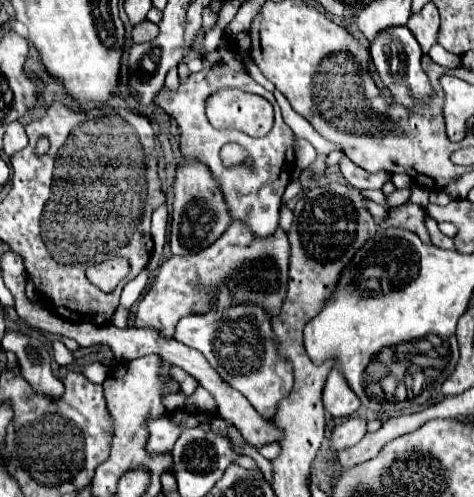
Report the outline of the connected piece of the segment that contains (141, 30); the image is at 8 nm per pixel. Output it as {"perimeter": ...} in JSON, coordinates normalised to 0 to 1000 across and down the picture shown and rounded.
{"perimeter":[[[302,40],[297,48],[289,48],[281,56],[281,85],[285,89],[297,89],[297,85],[319,85],[335,64],[335,52],[314,44],[314,40]]]}

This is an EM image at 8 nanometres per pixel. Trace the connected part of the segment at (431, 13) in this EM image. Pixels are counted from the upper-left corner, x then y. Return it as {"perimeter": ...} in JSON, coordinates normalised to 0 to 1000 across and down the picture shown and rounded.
{"perimeter":[[[901,4],[888,16],[888,24],[867,28],[859,52],[871,64],[871,72],[880,76],[892,109],[901,109],[905,97],[922,85],[922,64],[926,64],[926,24],[922,24],[918,8]]]}

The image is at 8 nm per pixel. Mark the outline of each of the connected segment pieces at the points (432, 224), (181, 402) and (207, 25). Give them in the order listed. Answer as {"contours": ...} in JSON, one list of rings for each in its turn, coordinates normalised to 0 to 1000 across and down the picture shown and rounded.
{"contours":[[[[901,431],[901,463],[905,463],[905,475],[909,475],[909,487],[926,499],[939,499],[939,503],[956,503],[956,483],[943,479],[939,471],[930,471],[922,447]]],[[[378,789],[378,793],[357,793],[348,805],[344,805],[344,813],[348,813],[348,821],[361,829],[361,825],[373,825],[373,821],[390,821],[390,809],[395,805],[395,797],[386,793],[386,789]]],[[[432,12],[428,16],[426,26],[426,56],[432,68],[447,56],[458,52],[458,40],[462,40],[462,32],[458,32],[458,24],[449,24],[445,20],[445,12]]]]}

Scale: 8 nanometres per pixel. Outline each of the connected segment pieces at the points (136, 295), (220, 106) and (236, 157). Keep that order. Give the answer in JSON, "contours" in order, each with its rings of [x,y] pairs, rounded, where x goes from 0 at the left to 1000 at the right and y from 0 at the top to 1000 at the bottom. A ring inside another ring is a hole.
{"contours":[[[[302,543],[289,559],[281,559],[276,567],[264,571],[264,579],[259,579],[259,588],[255,588],[251,616],[276,620],[276,616],[297,600],[297,588],[306,584],[306,575],[310,575],[310,543]]],[[[500,177],[449,185],[432,213],[454,258],[500,258],[525,274],[559,274],[576,254],[576,213],[553,193]]],[[[475,290],[475,298],[466,302],[466,318],[470,318],[475,334],[504,330],[504,326],[517,326],[521,322],[517,302],[504,290]]]]}

